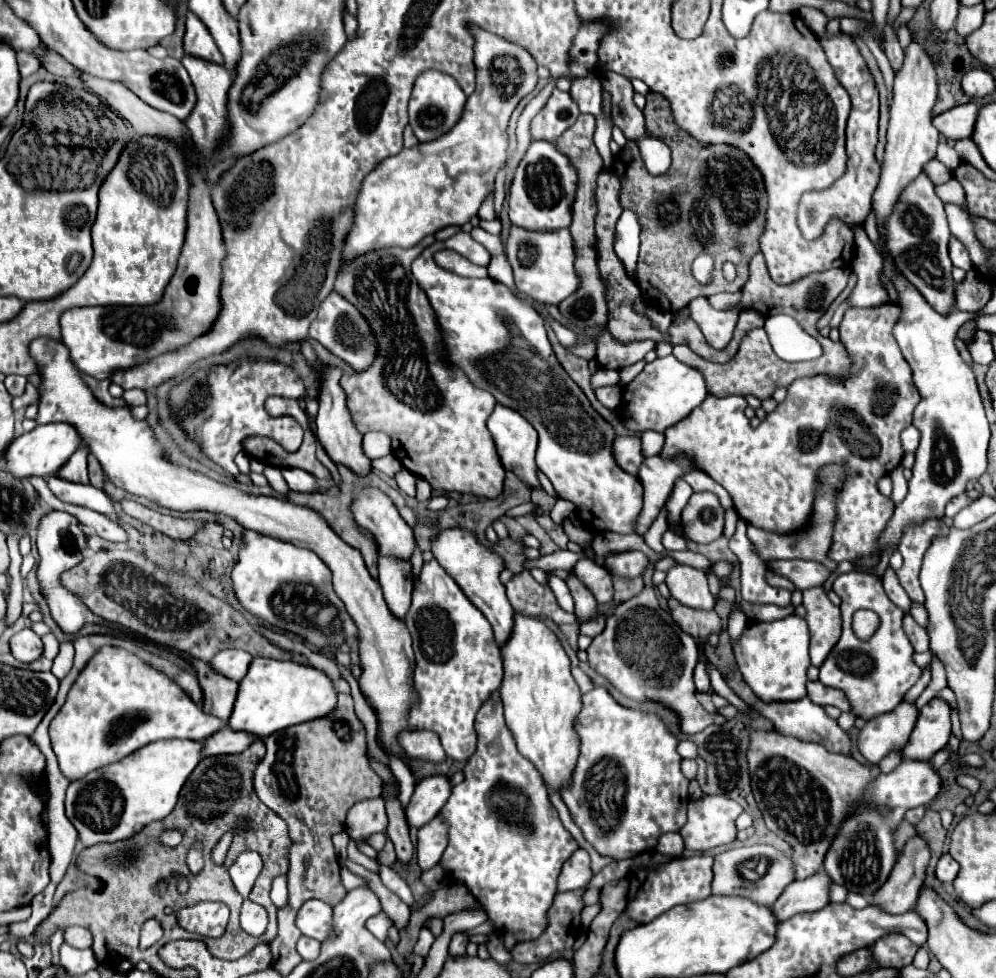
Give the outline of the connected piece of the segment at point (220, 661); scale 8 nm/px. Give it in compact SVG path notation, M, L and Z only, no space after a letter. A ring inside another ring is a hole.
M226 649L226 651L218 653L210 663L222 675L226 675L234 681L242 681L244 673L248 673L250 661L252 661L250 653L246 653L242 649Z

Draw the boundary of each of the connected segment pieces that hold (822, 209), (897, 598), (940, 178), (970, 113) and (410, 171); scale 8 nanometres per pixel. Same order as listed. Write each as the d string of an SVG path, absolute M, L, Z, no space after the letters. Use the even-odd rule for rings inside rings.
M804 7L802 9L802 19L808 25L808 29L818 37L834 73L836 79L842 83L842 87L850 93L852 99L852 111L848 117L848 127L846 127L846 151L848 151L848 169L846 173L828 189L822 191L808 191L804 193L804 197L800 199L800 207L798 207L798 227L802 231L804 239L816 239L824 233L824 225L830 219L840 219L844 221L850 229L854 227L862 227L868 213L870 213L870 201L872 201L872 193L878 185L878 161L874 157L874 149L878 143L878 117L880 117L880 99L878 99L878 89L874 83L874 77L870 73L870 69L866 67L866 61L862 59L854 39L846 33L836 33L830 35L826 31L826 23L828 17L818 11L818 9L810 9Z
M892 567L886 569L886 573L884 573L884 577L882 577L882 583L884 583L884 591L886 591L888 599L890 599L896 607L900 607L900 609L904 611L904 615L908 615L912 601L910 601L910 597L904 593L904 589L900 587L898 577L896 577L896 573L894 573Z
M932 159L928 165L924 165L924 173L932 179L934 185L940 185L940 183L946 183L950 179L950 171L946 169L944 163L940 163L938 159Z
M970 101L964 105L952 107L950 111L942 113L942 115L936 115L932 123L948 139L964 139L964 137L972 135L978 111L980 111L980 107L976 107L976 103Z
M482 29L476 31L474 63L476 91L468 97L460 121L444 137L402 149L366 175L356 199L356 219L346 239L342 261L390 245L414 247L426 235L434 235L448 225L464 225L478 213L484 199L494 193L496 173L506 163L508 119L520 97L534 91L538 73L534 57L526 49ZM498 57L514 57L522 71L522 83L508 99L502 97L490 75Z

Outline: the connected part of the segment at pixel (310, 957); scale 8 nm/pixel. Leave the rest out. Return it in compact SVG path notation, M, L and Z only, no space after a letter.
M300 937L296 949L298 949L302 961L314 961L320 955L320 943L310 937Z

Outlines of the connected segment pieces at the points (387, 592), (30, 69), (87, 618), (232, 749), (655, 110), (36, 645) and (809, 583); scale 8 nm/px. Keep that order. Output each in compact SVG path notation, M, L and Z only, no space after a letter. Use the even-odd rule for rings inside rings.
M380 557L378 559L378 581L384 589L384 599L390 607L390 611L404 619L404 615L410 609L412 599L412 563L410 561L392 561L392 557Z
M20 51L18 55L18 69L20 69L20 77L28 77L32 73L36 73L40 69L40 61L32 55L32 53L24 53Z
M52 511L48 513L38 527L38 539L36 539L36 547L38 547L38 567L36 567L36 577L38 577L38 585L40 585L40 593L46 599L48 607L50 607L50 615L54 617L54 621L60 625L60 629L68 635L76 633L84 623L104 623L100 617L96 617L72 591L64 589L60 585L60 573L72 569L74 565L78 565L82 561L82 553L80 549L86 547L86 535L80 531L76 517L72 517L70 513L62 513L62 511Z
M226 727L204 741L204 755L206 757L208 755L236 755L236 753L242 753L244 749L248 749L254 741L258 741L256 735L234 731L230 727Z
M650 91L646 95L644 117L646 117L648 133L662 139L672 149L670 169L658 177L650 175L640 157L640 149L634 141L628 141L628 145L612 159L612 165L608 167L608 171L616 173L620 183L624 185L622 195L620 195L622 207L634 209L642 221L640 255L638 255L638 285L640 285L642 297L662 309L672 309L672 313L676 313L684 309L696 297L708 297L720 291L728 291L728 293L740 291L744 283L748 281L748 263L760 251L758 239L760 239L760 233L764 231L766 209L768 209L768 193L766 193L764 179L760 177L760 169L756 169L756 165L752 165L752 161L744 153L740 153L740 149L732 145L704 145L696 141L692 135L684 133L672 117L668 99L660 93ZM698 253L710 253L716 261L716 269L714 269L716 275L714 275L712 285L700 285L690 273L690 265ZM726 261L736 265L736 279L732 283L728 283L722 277L722 263ZM646 285L654 285L658 293L650 297L650 293L646 291Z
M34 631L14 633L10 639L10 649L12 649L12 655L22 663L32 663L44 653L42 641L34 637Z
M772 561L768 563L768 569L774 569L776 573L788 577L796 589L812 589L812 587L822 587L826 579L830 577L830 569L822 563L816 561Z

